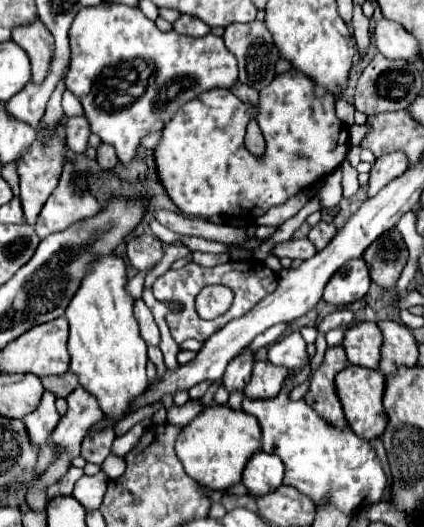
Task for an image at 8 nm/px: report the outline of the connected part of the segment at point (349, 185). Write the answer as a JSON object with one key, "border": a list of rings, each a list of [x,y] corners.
{"border":[[[344,162],[340,166],[340,170],[342,170],[342,190],[344,190],[344,198],[350,198],[358,190],[358,172],[348,162]]]}

